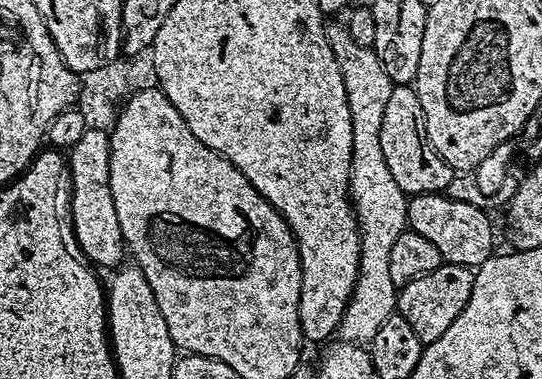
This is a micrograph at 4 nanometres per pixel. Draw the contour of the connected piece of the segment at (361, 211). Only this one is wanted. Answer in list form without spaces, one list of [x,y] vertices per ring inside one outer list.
[[[329,20],[324,26],[324,34],[330,43],[330,51],[334,51],[334,59],[338,59],[338,67],[342,71],[342,83],[346,83],[346,103],[350,103],[350,127],[352,128],[352,158],[350,159],[350,179],[348,180],[348,196],[352,203],[352,211],[356,215],[356,223],[360,226],[360,266],[358,267],[358,275],[356,282],[352,288],[350,299],[346,303],[346,309],[340,320],[338,337],[341,341],[348,341],[352,345],[367,346],[374,339],[374,335],[378,335],[378,327],[382,327],[382,323],[386,323],[386,319],[390,319],[392,313],[397,312],[396,298],[398,296],[398,286],[394,283],[394,279],[390,279],[390,247],[394,247],[398,235],[402,235],[408,229],[408,203],[409,198],[402,191],[402,187],[398,187],[398,183],[394,183],[394,175],[390,175],[390,167],[386,167],[386,158],[382,156],[382,114],[386,112],[386,102],[390,99],[390,91],[393,83],[390,75],[386,75],[386,67],[382,67],[382,63],[378,59],[375,49],[362,47],[355,42],[350,36],[348,27],[339,25],[334,20]]]

